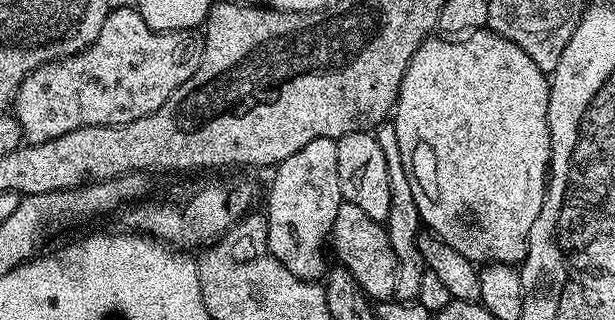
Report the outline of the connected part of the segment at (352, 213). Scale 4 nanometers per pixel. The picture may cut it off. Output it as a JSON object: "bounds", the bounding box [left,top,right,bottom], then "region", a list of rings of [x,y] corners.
{"bounds":[330,203,396,302],"region":[[[341,203],[338,214],[334,214],[330,248],[336,251],[339,263],[358,282],[369,300],[379,302],[394,297],[394,278],[396,277],[396,255],[390,246],[387,227],[381,221],[371,220],[358,206]]]}

